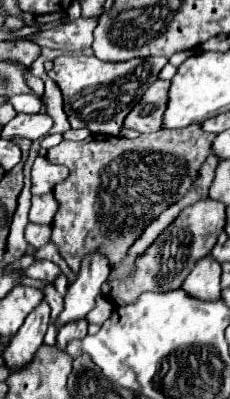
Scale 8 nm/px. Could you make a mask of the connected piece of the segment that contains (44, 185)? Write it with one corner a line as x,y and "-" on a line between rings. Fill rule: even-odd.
36,158
32,166
32,194
48,194
52,192
54,184
68,178
66,166
50,164
46,158

